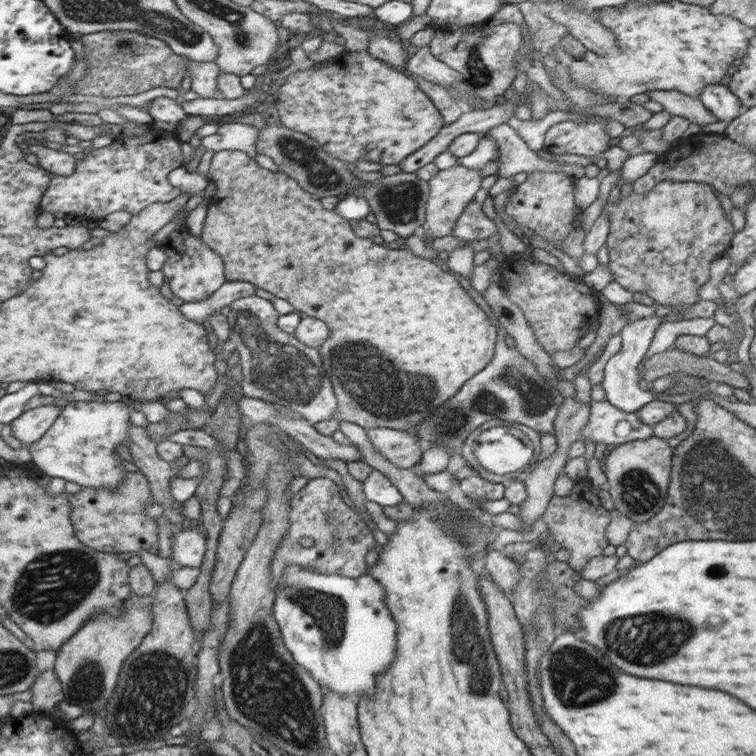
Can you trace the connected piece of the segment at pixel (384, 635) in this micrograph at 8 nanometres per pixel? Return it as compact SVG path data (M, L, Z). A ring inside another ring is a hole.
M297 564L286 566L282 577L274 577L274 618L278 622L286 648L294 660L322 685L340 693L360 698L368 695L374 686L374 674L386 670L394 660L396 652L396 622L386 608L384 588L367 573L358 578L348 578L336 574L311 572Z

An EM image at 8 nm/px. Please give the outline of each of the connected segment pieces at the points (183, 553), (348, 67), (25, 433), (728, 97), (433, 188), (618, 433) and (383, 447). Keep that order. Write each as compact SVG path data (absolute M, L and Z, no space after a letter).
M198 526L181 529L171 543L173 558L182 567L199 568L206 554L208 536Z
M364 49L361 52L344 51L341 55L324 61L322 67L290 74L277 94L278 100L274 105L278 109L282 125L308 134L328 154L346 163L362 159L378 164L400 164L432 140L446 125L442 114L412 77L400 68L390 68L385 61L372 57Z
M47 404L28 409L11 423L12 434L24 446L40 440L62 412L63 405Z
M725 83L704 86L699 95L699 100L704 107L708 107L708 110L718 117L718 121L730 122L740 116L738 110L741 103L732 92L729 92Z
M456 164L448 170L439 170L429 180L430 194L428 205L426 205L426 219L424 219L419 232L424 232L432 236L433 239L452 235L452 228L454 228L456 220L464 212L466 205L473 200L476 192L480 190L483 178L480 170L470 170L460 164Z
M606 399L593 401L589 420L578 434L580 441L621 445L652 437L653 426L640 422L637 415L612 406Z
M368 428L365 433L374 450L398 468L412 469L424 455L418 436L408 431Z

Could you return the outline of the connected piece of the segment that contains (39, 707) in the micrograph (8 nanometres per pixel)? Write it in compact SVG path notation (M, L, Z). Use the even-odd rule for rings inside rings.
M54 670L42 673L30 689L32 691L31 703L36 715L49 714L58 702L64 700L62 682L58 680Z

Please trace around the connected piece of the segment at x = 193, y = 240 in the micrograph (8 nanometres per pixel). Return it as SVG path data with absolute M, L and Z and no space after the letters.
M186 208L176 212L175 216L178 220L181 219L181 222L163 242L162 250L167 258L160 270L163 272L165 286L171 296L182 299L184 303L202 303L210 299L210 296L227 282L227 278L220 254L214 254L212 250L208 250L208 246L204 246L202 236L194 236L188 230L186 219L189 213L186 213Z

